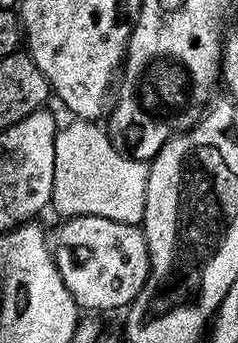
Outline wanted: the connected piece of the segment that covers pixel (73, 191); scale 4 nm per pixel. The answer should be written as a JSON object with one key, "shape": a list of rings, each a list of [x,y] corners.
{"shape":[[[76,118],[75,120],[68,120],[68,122],[59,127],[56,131],[56,139],[54,140],[54,188],[52,189],[52,200],[50,203],[51,209],[56,209],[60,216],[64,218],[76,218],[80,214],[93,214],[94,216],[102,216],[106,220],[118,220],[118,224],[130,224],[131,226],[140,226],[144,221],[144,209],[146,208],[146,188],[148,187],[148,168],[149,163],[143,158],[129,156],[123,154],[122,151],[116,150],[114,143],[108,139],[109,131],[99,125],[96,120],[89,120],[86,118]]]}

